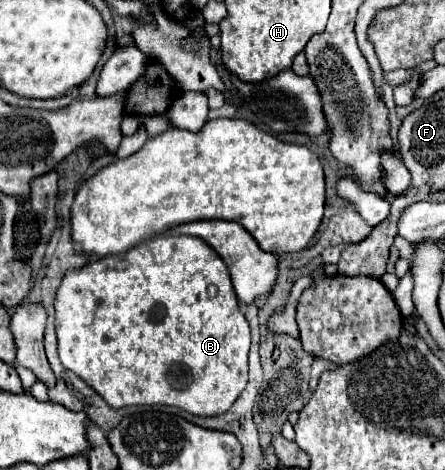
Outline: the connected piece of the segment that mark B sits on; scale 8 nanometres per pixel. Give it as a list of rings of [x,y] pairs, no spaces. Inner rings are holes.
[[[159,234],[159,236],[143,240],[141,244],[129,248],[127,252],[105,256],[77,270],[69,270],[63,276],[63,282],[57,290],[55,312],[57,312],[55,326],[57,326],[61,364],[67,370],[75,372],[79,378],[83,378],[111,408],[123,408],[123,406],[135,406],[135,404],[167,404],[167,406],[181,408],[195,416],[219,416],[233,406],[233,402],[239,398],[239,394],[247,386],[247,352],[249,352],[249,342],[251,342],[249,324],[243,312],[239,310],[239,300],[231,286],[231,278],[229,278],[225,262],[201,238]]]

